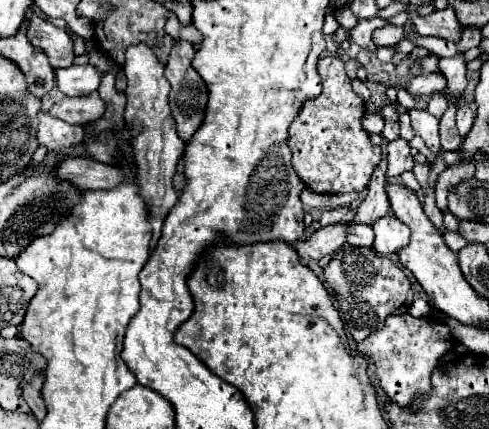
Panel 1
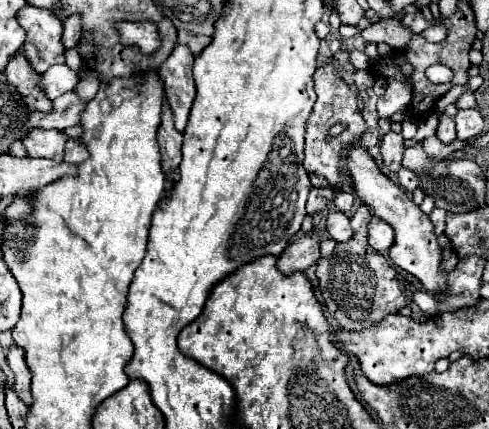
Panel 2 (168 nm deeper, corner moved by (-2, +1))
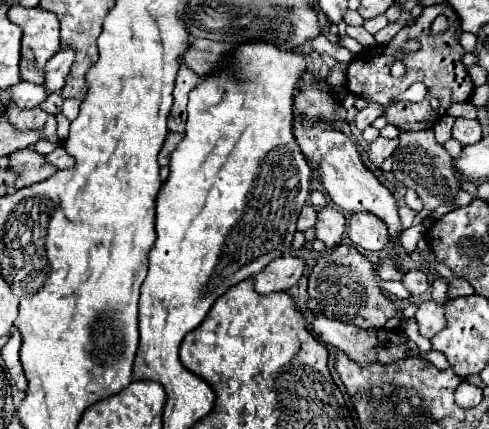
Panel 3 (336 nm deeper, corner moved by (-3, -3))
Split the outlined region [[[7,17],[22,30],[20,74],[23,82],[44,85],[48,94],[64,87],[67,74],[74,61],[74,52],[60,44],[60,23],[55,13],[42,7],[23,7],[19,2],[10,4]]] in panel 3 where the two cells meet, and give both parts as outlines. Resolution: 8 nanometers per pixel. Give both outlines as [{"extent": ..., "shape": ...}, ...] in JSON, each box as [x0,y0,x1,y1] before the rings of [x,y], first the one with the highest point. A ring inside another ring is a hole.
[{"extent":[7,2,62,85],"shape":[[[19,2],[10,4],[7,17],[22,30],[20,74],[23,82],[44,85],[44,67],[62,49],[60,44],[60,23],[55,13],[42,7],[23,7]]]},{"extent":[44,46,74,94],"shape":[[[62,46],[52,59],[47,60],[44,67],[44,87],[48,94],[59,92],[64,87],[73,61],[74,52],[69,46]]]}]

